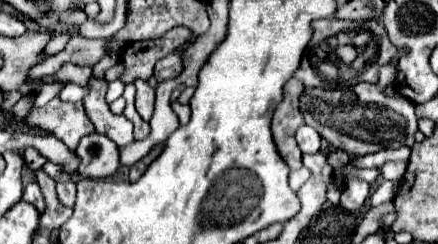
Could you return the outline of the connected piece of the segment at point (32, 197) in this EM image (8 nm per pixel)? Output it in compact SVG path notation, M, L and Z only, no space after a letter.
M28 183L28 187L24 189L24 195L22 195L22 199L26 201L26 203L32 203L40 213L44 211L44 197L42 197L42 191L40 191L40 187L38 187L38 183Z

